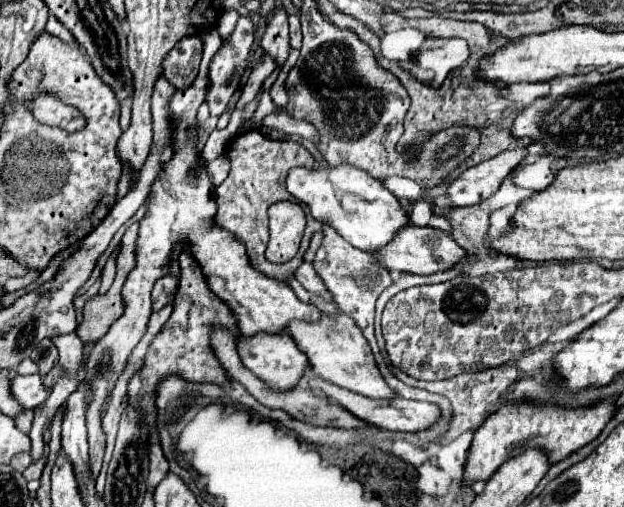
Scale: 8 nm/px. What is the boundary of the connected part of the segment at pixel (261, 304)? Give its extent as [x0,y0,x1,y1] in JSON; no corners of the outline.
[87,29,321,475]

